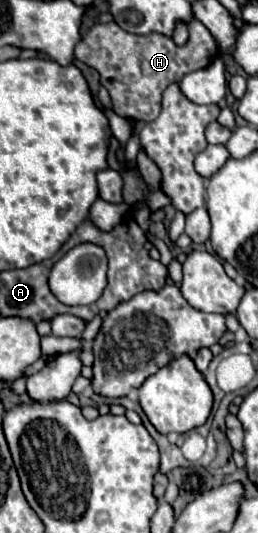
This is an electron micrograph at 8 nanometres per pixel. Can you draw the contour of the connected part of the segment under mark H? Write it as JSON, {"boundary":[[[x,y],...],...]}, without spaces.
{"boundary":[[[193,19],[189,23],[189,41],[187,45],[183,47],[175,47],[173,39],[165,37],[165,35],[157,35],[157,33],[151,33],[151,35],[135,35],[135,33],[127,33],[123,31],[115,21],[111,23],[99,23],[99,25],[93,25],[87,35],[77,43],[75,47],[75,57],[87,65],[91,65],[99,75],[101,75],[101,85],[109,91],[111,95],[111,101],[113,101],[113,111],[125,119],[143,119],[143,121],[153,121],[159,111],[161,111],[161,93],[165,91],[167,85],[175,83],[175,81],[181,81],[183,75],[191,73],[191,71],[197,71],[197,69],[203,69],[207,67],[219,53],[219,47],[217,47],[217,41],[213,39],[213,35],[209,33],[209,29],[199,23],[197,19]]]}

